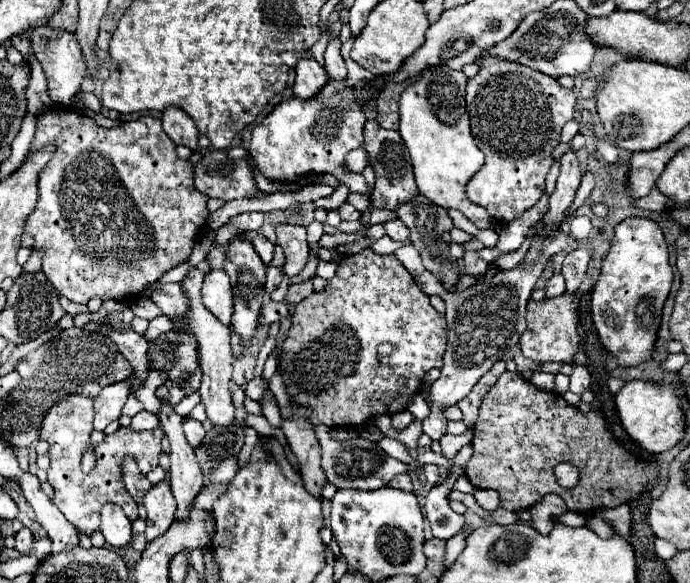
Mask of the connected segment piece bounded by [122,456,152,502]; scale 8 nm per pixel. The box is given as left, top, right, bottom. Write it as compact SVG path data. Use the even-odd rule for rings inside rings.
M126 456L124 458L124 462L122 462L122 476L124 476L126 490L132 494L132 498L136 502L140 502L144 492L148 492L152 488L150 480L138 470L138 464L136 464L134 456Z

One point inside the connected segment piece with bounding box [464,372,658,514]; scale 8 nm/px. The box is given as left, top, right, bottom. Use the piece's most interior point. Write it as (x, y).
(522, 433)

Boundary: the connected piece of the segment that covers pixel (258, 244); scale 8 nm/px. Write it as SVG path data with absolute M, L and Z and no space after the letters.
M256 236L256 240L252 244L254 244L258 256L262 258L262 262L268 264L272 260L272 256L274 256L274 244L268 238L264 238L264 236Z

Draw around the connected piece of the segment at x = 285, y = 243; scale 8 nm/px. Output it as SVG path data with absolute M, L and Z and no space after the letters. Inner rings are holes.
M278 224L276 226L276 244L282 246L286 254L284 272L288 278L300 274L308 262L308 244L306 244L306 228L292 226L292 224Z

